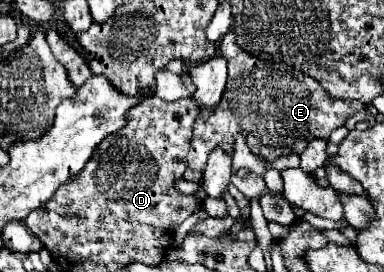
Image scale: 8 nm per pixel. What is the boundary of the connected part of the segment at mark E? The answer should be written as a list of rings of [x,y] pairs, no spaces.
[[[228,32],[220,40],[220,54],[228,60],[228,84],[224,90],[224,96],[216,108],[202,108],[192,130],[192,140],[186,156],[186,164],[190,170],[204,170],[204,164],[208,160],[208,154],[214,148],[222,148],[230,158],[234,156],[234,140],[236,134],[246,136],[246,144],[250,150],[260,158],[272,162],[280,154],[300,154],[312,140],[328,140],[330,132],[340,128],[354,112],[364,110],[366,106],[358,100],[334,100],[320,88],[316,80],[312,80],[308,74],[298,72],[282,62],[270,62],[270,60],[256,60],[248,56],[240,46],[236,46],[234,34]]]

